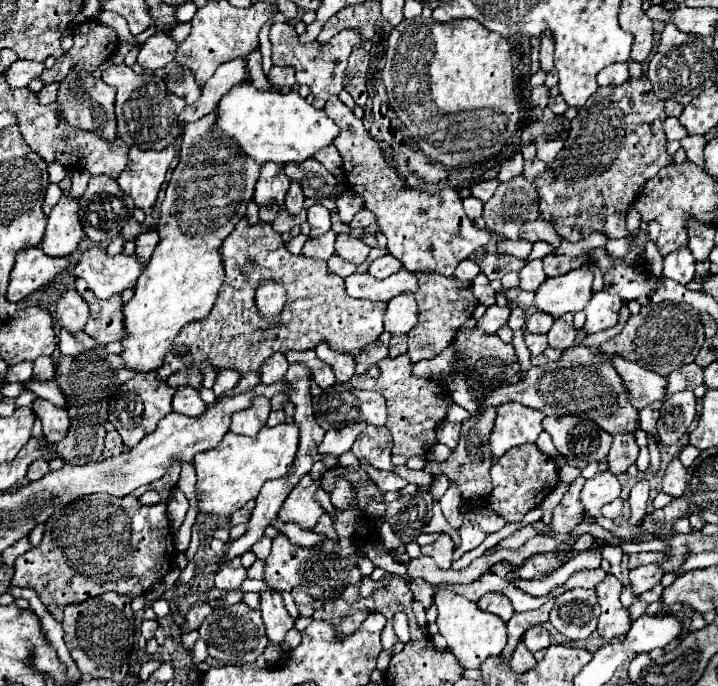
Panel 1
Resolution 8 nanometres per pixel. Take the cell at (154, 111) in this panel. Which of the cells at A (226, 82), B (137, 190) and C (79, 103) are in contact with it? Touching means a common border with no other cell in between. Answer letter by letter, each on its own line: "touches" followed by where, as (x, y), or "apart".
A: touches (181, 112)
B: touches (150, 149)
C: touches (113, 104)

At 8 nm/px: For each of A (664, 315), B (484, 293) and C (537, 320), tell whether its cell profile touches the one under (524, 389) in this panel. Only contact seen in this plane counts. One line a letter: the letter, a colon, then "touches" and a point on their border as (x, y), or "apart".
A: touches (603, 352)
B: apart
C: apart

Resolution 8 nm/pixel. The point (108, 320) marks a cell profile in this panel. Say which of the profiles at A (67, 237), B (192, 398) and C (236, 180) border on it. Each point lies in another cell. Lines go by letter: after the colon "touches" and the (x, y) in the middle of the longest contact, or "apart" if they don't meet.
A: apart
B: apart
C: touches (123, 322)

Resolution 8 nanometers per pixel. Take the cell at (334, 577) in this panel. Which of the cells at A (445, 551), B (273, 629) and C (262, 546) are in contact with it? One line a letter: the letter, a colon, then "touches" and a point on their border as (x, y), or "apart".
A: apart
B: touches (275, 590)
C: touches (270, 549)

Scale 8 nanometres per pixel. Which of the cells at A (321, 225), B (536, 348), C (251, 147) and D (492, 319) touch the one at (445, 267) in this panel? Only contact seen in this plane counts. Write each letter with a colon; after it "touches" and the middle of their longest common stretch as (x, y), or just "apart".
A: apart
B: apart
C: touches (334, 122)
D: apart

